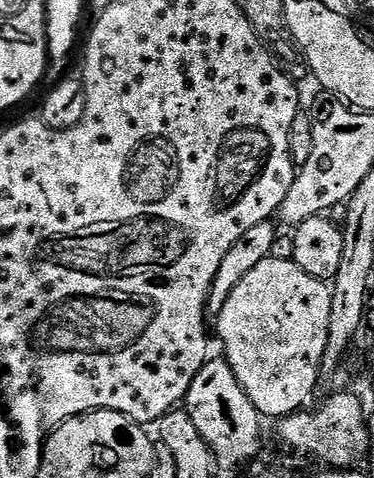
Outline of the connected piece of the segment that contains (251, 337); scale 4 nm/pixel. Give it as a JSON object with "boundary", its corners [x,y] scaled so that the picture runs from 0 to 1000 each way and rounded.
{"boundary":[[[722,536],[687,550],[687,559],[676,559],[676,567],[666,567],[666,575],[655,575],[634,600],[623,600],[623,617],[602,626],[602,642],[580,667],[586,705],[596,711],[591,738],[631,785],[634,801],[706,874],[773,872],[781,864],[802,862],[832,828],[845,828],[853,770],[880,701],[882,649],[885,609],[877,590],[826,577],[786,546],[754,546]]]}

